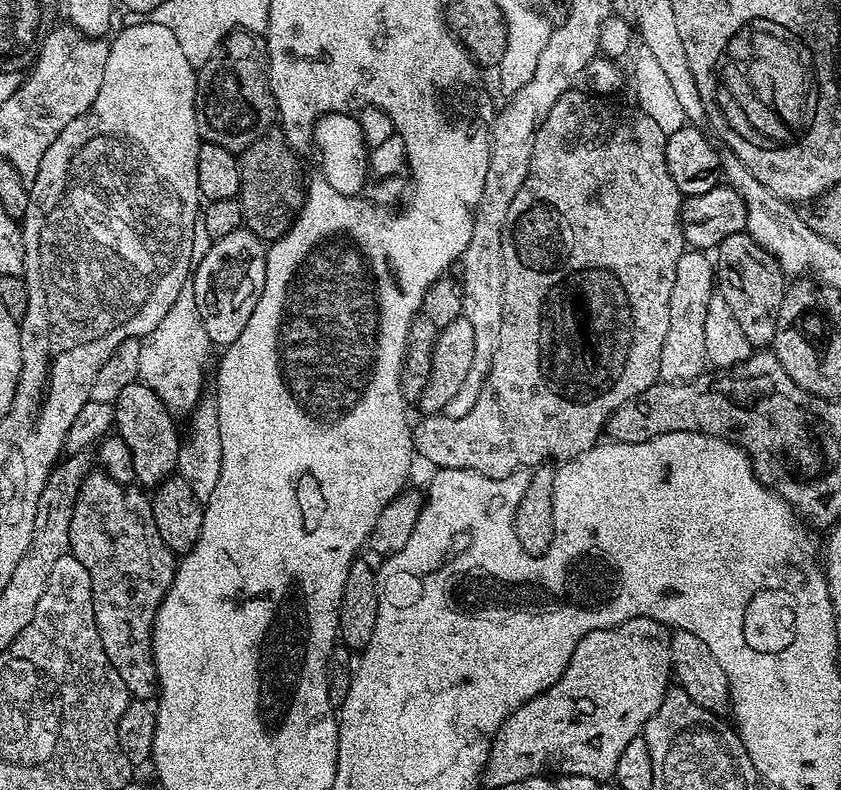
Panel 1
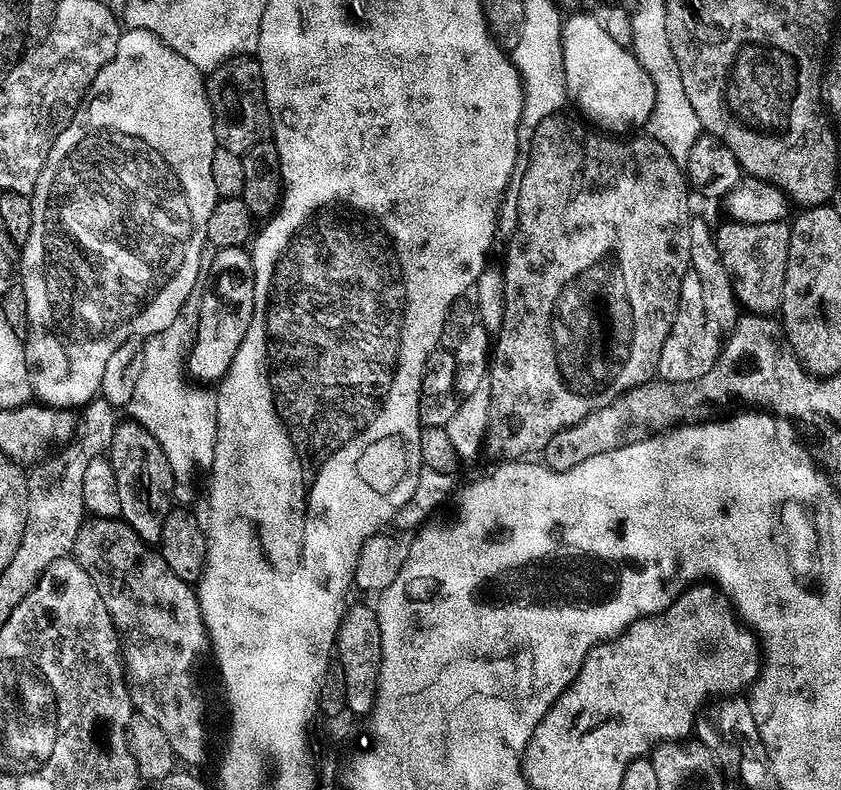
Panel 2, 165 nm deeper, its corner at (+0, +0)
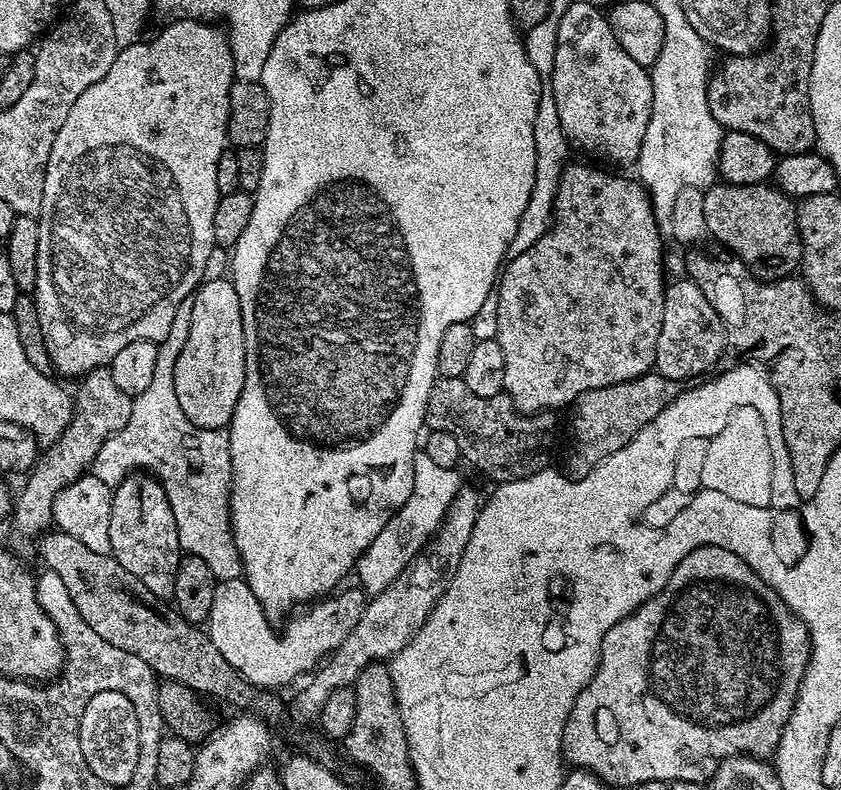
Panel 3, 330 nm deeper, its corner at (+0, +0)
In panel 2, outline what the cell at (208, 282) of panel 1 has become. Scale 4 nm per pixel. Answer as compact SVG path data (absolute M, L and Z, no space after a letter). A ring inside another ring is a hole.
M222 248L215 253L216 257L211 260L206 268L206 276L212 279L212 288L205 287L202 291L202 302L200 303L200 313L198 314L198 322L196 323L196 335L192 341L192 347L186 353L186 372L189 377L192 376L196 380L201 380L201 385L212 386L221 380L230 370L230 362L234 362L234 354L238 354L238 346L242 346L242 338L246 338L246 330L250 326L250 318L254 314L254 278L252 277L252 258L244 248Z

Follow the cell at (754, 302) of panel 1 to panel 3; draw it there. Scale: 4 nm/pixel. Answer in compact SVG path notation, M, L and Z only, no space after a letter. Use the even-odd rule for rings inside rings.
M716 182L704 192L702 206L706 210L708 236L725 244L727 250L759 278L759 280L782 280L793 275L801 267L804 248L800 245L800 231L796 221L797 205L794 200L771 183L726 184Z

